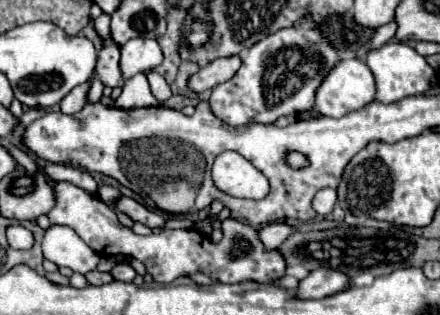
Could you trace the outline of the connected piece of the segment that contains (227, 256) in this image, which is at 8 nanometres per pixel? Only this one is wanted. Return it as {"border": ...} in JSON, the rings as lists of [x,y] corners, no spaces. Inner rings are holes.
{"border":[[[56,183],[54,191],[56,191],[56,207],[48,213],[48,219],[52,225],[66,225],[74,229],[78,237],[98,255],[124,255],[124,257],[134,257],[142,261],[146,265],[146,271],[158,283],[170,283],[176,277],[192,275],[198,271],[208,275],[212,281],[220,281],[220,283],[240,283],[248,279],[258,283],[274,283],[286,275],[286,263],[280,251],[264,249],[256,229],[248,223],[234,221],[234,219],[223,221],[221,225],[223,237],[220,243],[212,243],[204,233],[196,229],[188,229],[188,231],[162,229],[160,233],[152,233],[144,237],[124,227],[110,205],[86,193],[84,189],[70,183]],[[240,237],[246,237],[254,245],[254,253],[250,253],[248,257],[240,257],[232,253],[234,241]]]}

